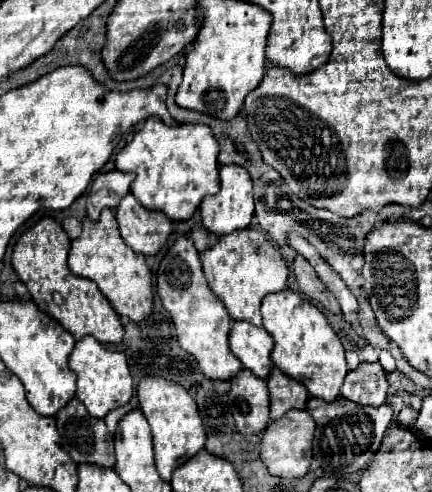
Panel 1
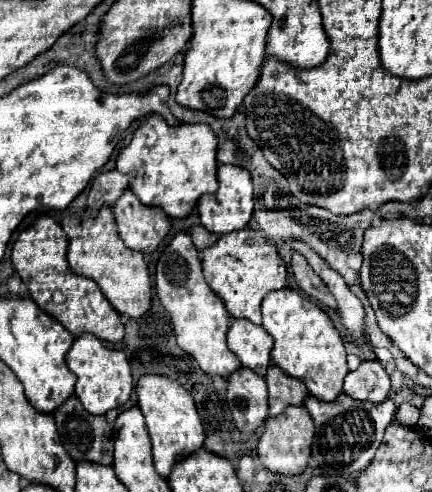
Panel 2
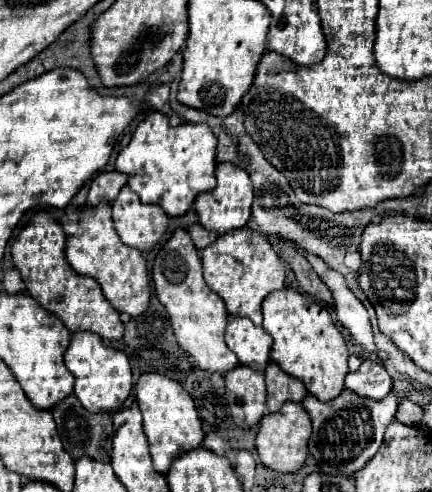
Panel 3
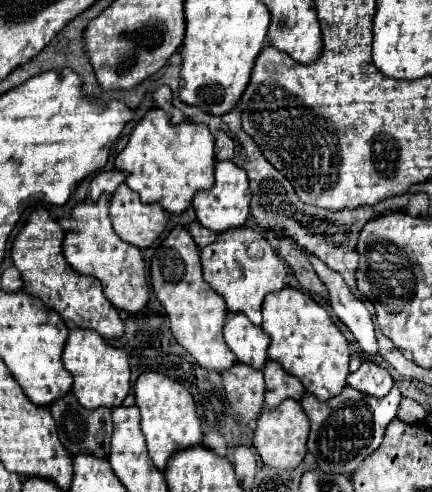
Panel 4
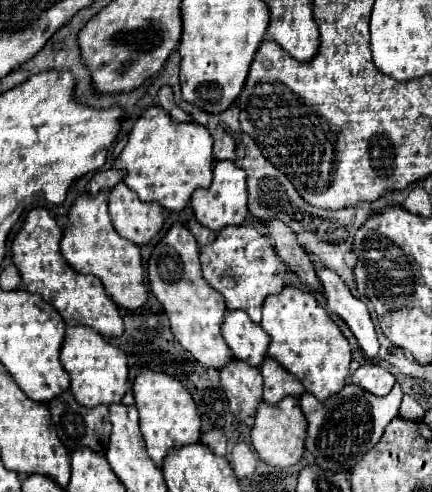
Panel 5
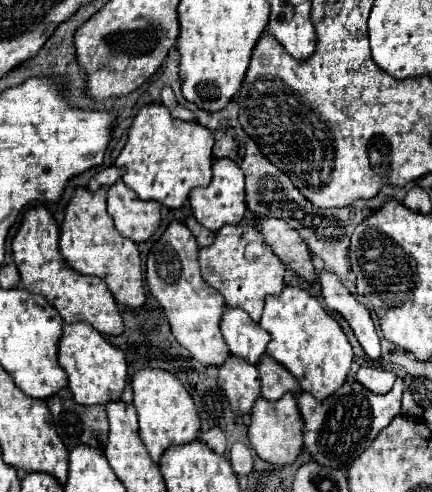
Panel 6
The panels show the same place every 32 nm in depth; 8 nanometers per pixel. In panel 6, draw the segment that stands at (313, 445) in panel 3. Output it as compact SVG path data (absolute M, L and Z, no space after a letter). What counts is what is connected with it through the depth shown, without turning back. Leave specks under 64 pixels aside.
M348 380L338 392L328 396L328 400L316 400L312 394L302 392L298 396L298 408L304 418L304 446L312 458L326 468L346 468L360 452L368 450L372 440L380 434L386 424L400 414L400 400L404 392L404 382L396 380L388 394L368 392L362 384Z

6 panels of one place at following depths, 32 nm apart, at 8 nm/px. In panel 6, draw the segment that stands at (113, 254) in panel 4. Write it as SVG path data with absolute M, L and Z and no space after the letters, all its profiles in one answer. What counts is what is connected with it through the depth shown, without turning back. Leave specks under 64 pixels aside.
M86 188L76 190L60 228L60 252L76 272L102 278L118 304L128 308L138 308L144 304L146 292L142 282L140 252L132 240L120 236L114 228L112 218L106 212L106 188L96 192Z

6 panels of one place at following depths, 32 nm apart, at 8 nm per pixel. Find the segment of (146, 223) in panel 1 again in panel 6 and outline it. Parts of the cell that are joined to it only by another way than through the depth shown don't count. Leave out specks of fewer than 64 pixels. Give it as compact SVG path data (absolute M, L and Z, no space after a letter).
M122 180L108 188L108 214L116 230L132 242L146 242L160 228L160 208L154 200L140 200Z

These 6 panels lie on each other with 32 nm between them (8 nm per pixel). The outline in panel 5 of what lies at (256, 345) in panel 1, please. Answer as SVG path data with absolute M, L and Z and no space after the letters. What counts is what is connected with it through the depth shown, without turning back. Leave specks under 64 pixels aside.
M226 310L222 334L234 358L260 368L266 358L270 336L242 310Z

